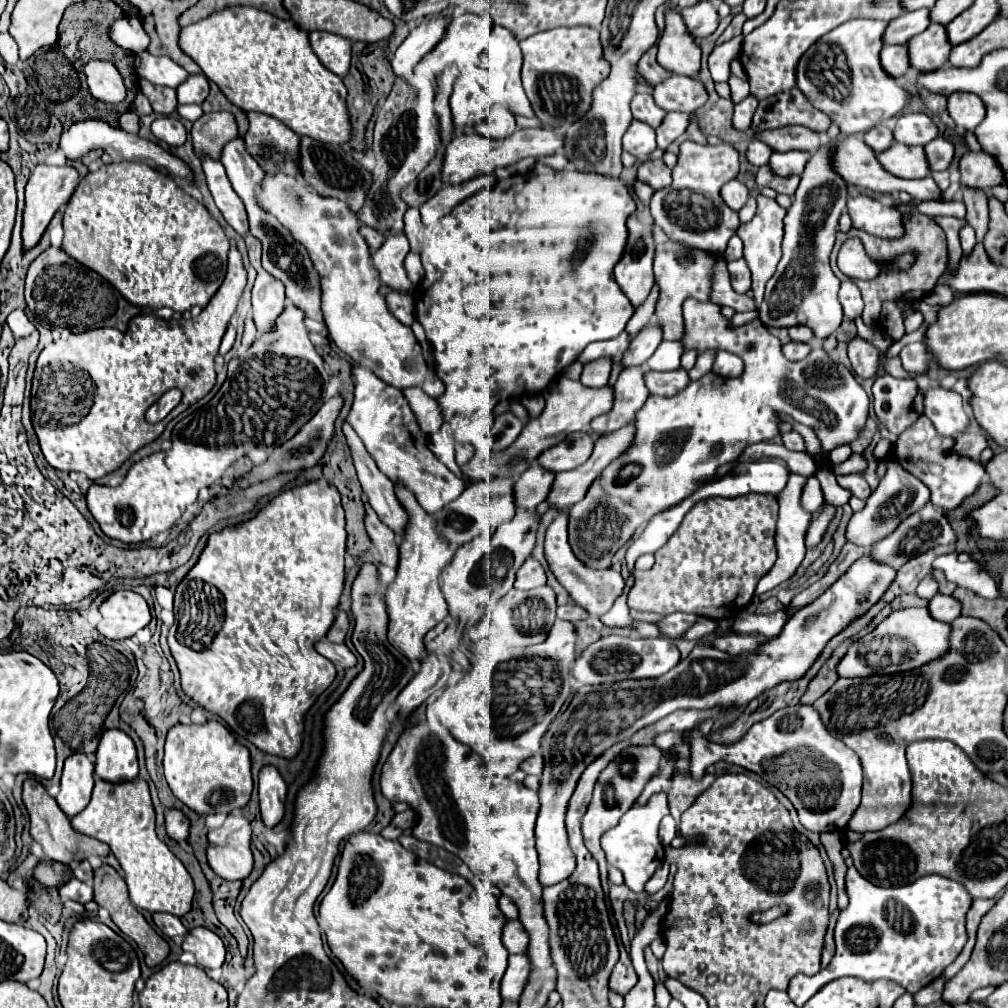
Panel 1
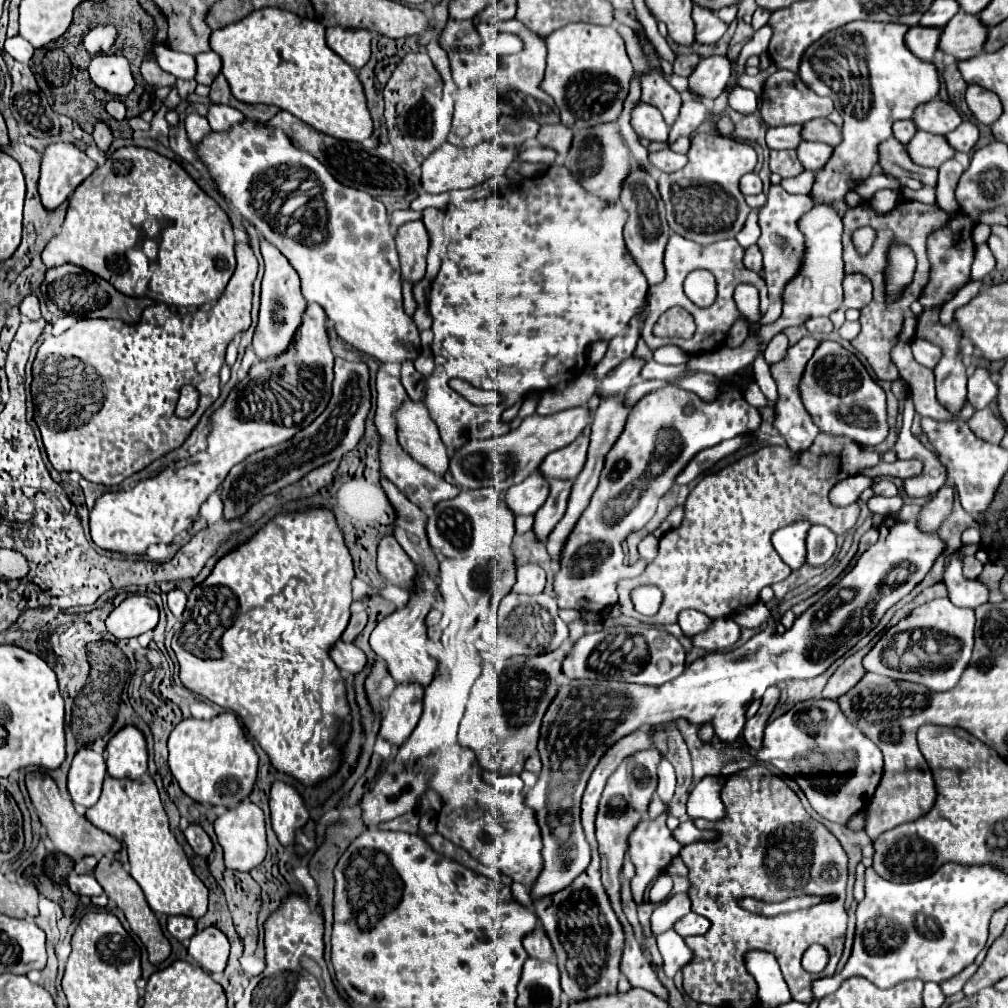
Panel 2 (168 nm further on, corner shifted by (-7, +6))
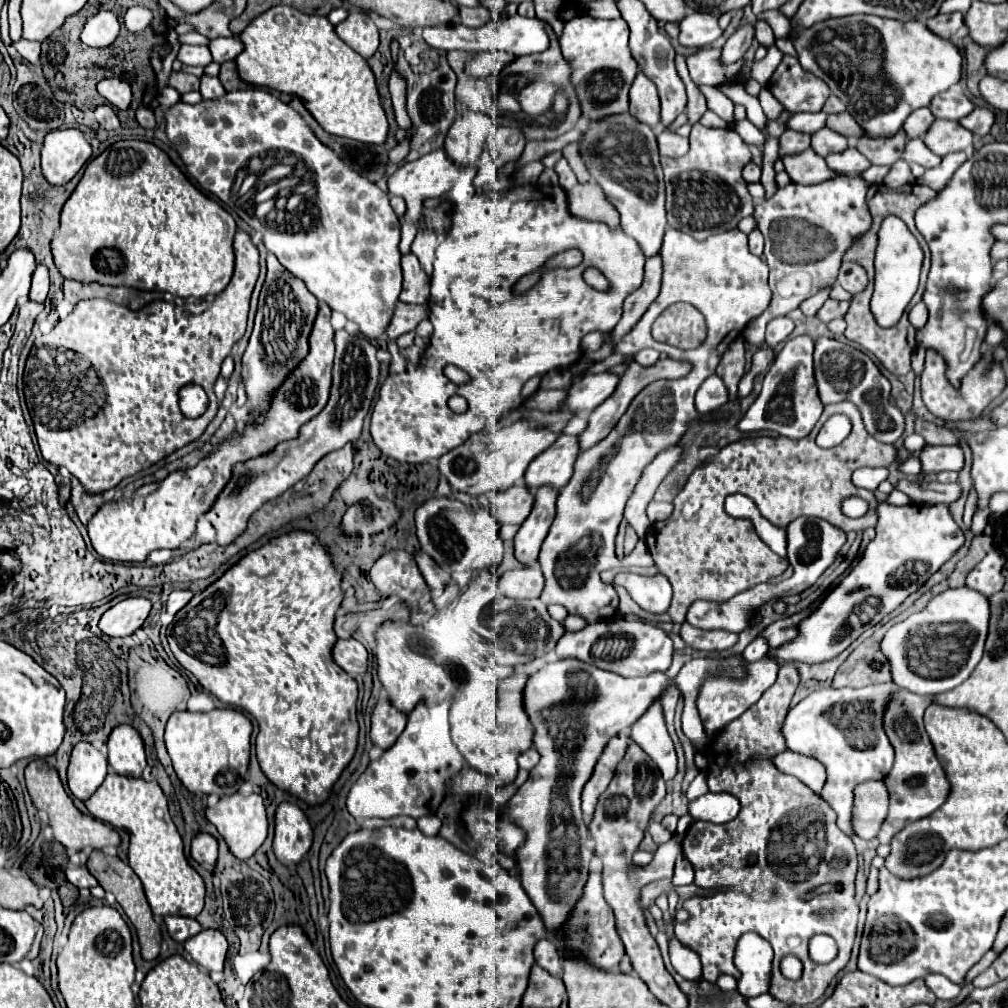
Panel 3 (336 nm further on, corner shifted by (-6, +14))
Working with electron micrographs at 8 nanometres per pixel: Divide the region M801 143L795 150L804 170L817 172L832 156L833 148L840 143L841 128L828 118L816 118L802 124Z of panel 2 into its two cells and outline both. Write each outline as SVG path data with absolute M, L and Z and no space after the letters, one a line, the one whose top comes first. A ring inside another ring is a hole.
M816 118L802 124L800 136L804 141L821 142L836 147L841 140L841 128L828 118Z
M802 139L795 153L804 170L817 172L830 159L833 148L827 143L809 142Z

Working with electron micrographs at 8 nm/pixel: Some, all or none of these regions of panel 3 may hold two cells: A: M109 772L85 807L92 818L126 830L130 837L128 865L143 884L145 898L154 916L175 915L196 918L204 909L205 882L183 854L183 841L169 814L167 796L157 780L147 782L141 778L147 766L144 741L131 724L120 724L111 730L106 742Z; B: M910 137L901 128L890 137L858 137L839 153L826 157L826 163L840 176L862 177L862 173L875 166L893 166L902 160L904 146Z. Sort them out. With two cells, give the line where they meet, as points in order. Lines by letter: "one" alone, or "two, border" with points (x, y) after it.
A: two, border (110, 770), (119, 774), (140, 778)
B: two, border (851, 145), (862, 154), (872, 164)

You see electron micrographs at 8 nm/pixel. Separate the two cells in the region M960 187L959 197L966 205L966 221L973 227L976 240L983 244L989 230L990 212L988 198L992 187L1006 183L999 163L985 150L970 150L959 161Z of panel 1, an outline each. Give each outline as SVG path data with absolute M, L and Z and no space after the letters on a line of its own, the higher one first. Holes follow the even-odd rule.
M970 150L959 161L960 183L970 190L991 191L995 185L1006 183L999 163L985 150Z
M961 186L960 189L959 197L966 205L967 224L975 230L978 243L983 244L990 223L989 193L986 190L970 190L964 186Z

